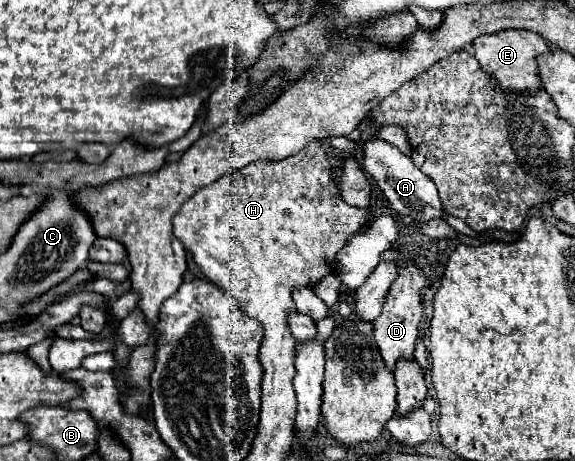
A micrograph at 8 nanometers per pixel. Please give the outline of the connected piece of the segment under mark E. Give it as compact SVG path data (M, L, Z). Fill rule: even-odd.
M507 29L491 35L483 35L473 41L473 51L475 59L483 67L483 71L495 75L497 83L501 89L511 89L511 91L539 91L543 89L543 83L539 83L539 69L537 69L537 57L547 53L551 47L547 41L531 31L519 31L519 29Z

